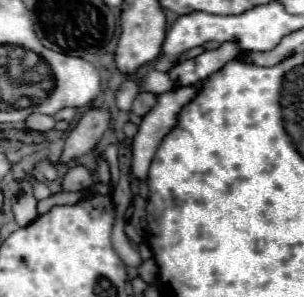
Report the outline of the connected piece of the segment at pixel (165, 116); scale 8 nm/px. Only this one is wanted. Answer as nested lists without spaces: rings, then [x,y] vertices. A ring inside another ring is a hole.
[[[177,87],[169,93],[163,93],[157,97],[155,107],[143,117],[137,135],[133,137],[133,165],[131,175],[137,181],[147,179],[147,171],[151,165],[151,159],[161,143],[161,139],[171,131],[171,127],[177,121],[177,113],[183,105],[187,105],[197,93],[197,87]]]

